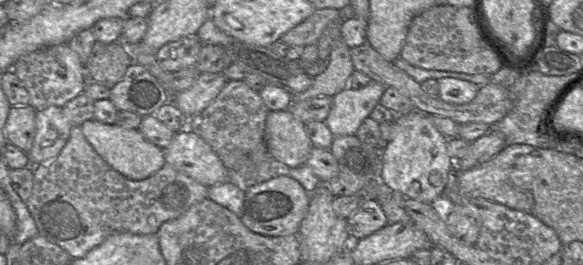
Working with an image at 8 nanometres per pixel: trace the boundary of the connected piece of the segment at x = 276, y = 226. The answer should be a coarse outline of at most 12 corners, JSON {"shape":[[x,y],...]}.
{"shape":[[288,175],[245,191],[240,217],[266,236],[297,234],[310,193]]}

